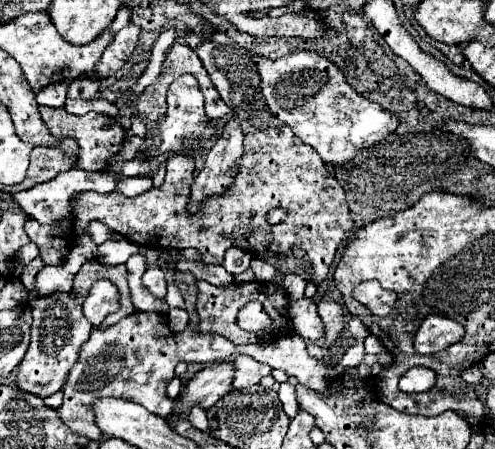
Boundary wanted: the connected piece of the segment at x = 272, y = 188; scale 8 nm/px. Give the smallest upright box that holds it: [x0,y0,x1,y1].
[28,124,354,300]

